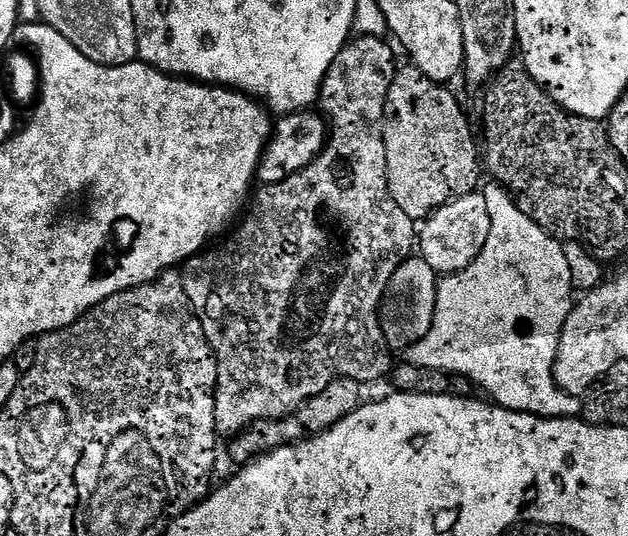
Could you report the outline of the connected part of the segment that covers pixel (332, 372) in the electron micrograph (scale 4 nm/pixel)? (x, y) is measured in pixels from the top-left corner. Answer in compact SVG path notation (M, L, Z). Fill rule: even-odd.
M370 35L351 38L346 48L336 57L336 61L332 61L322 82L320 111L328 124L326 146L318 152L318 156L309 165L300 169L300 173L279 183L265 184L261 188L262 192L255 197L254 204L251 205L250 212L246 215L246 220L235 229L234 236L227 243L222 243L219 247L211 246L193 255L181 268L180 274L186 296L190 299L194 314L202 322L206 340L214 351L214 360L218 362L218 390L214 393L214 430L219 436L236 436L256 421L285 419L293 416L308 400L316 397L316 393L324 393L324 389L328 389L328 385L332 385L332 381L337 379L351 379L357 383L369 385L373 379L380 378L386 370L386 374L391 370L392 351L387 347L386 338L382 332L380 308L386 297L386 286L390 284L390 278L394 276L402 260L411 258L413 251L410 250L413 247L415 250L416 223L415 220L409 219L404 209L396 205L396 201L390 196L386 180L386 150L382 140L382 118L388 89L396 70L394 51L386 42L385 38Z

